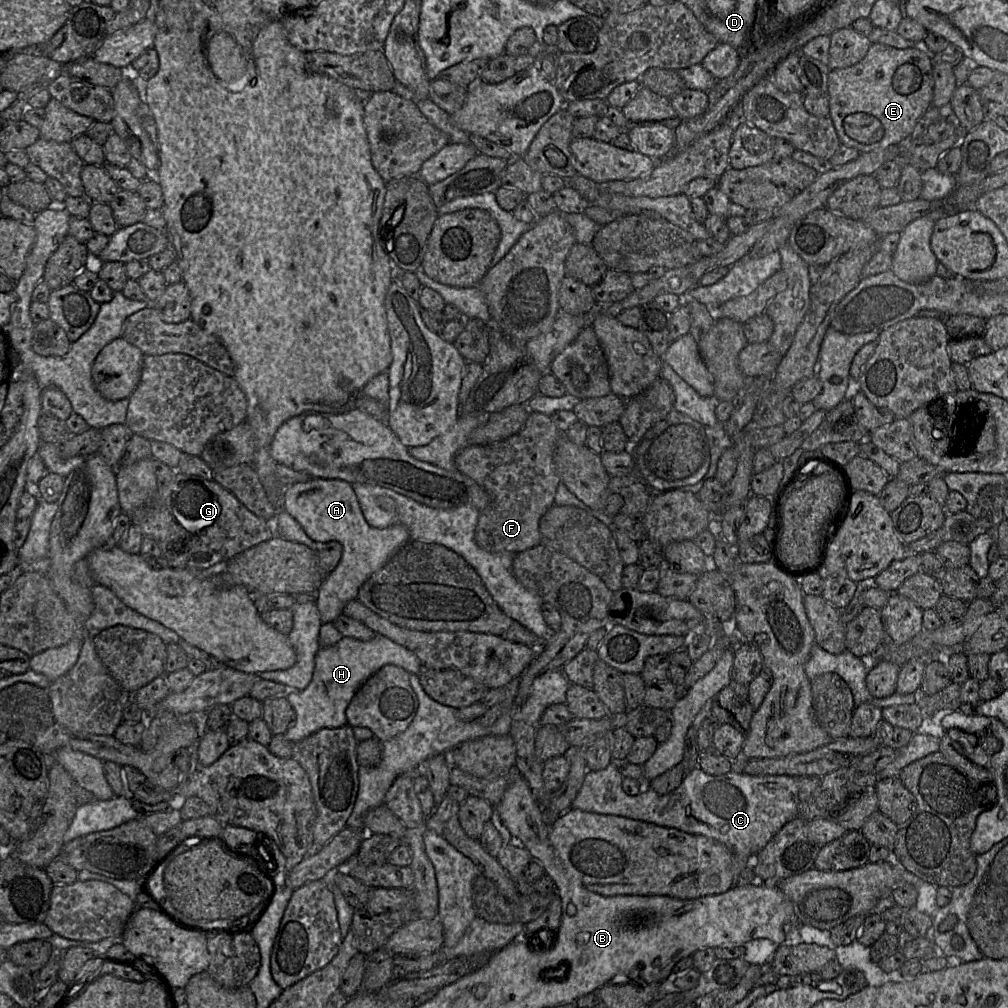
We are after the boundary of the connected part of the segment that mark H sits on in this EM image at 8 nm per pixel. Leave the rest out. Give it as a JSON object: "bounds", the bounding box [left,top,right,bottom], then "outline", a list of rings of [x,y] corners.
{"bounds":[284,634,422,743],"outline":[[[380,634],[369,641],[343,636],[332,646],[320,647],[309,685],[301,691],[288,690],[286,693],[296,713],[295,723],[284,733],[286,738],[296,743],[322,728],[348,725],[346,709],[353,696],[372,674],[386,664],[394,664],[413,674],[422,669],[419,658],[412,651]]]}

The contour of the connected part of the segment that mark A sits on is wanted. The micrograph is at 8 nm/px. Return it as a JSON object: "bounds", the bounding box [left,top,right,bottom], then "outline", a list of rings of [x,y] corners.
{"bounds":[282,478,411,623],"outline":[[[310,478],[306,482],[285,487],[282,509],[295,518],[316,543],[338,541],[343,546],[338,565],[325,576],[315,593],[322,623],[333,622],[349,601],[357,599],[361,585],[395,552],[411,541],[408,530],[402,524],[383,529],[369,525],[352,485],[340,479]]]}

